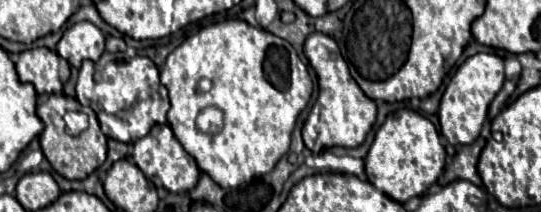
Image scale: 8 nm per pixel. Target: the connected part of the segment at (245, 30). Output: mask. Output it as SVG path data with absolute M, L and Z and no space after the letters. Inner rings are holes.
M245 20L217 22L189 36L167 56L161 68L161 84L169 90L171 110L167 114L167 122L173 134L183 144L183 148L195 158L197 166L225 190L235 189L235 186L273 170L277 160L289 150L291 132L295 128L297 116L307 106L313 90L309 72L299 60L295 48L287 40L267 30L253 28ZM201 78L211 80L213 86L203 96L195 96ZM203 106L215 106L223 112L221 132L213 134L213 138L205 138L205 132L201 132L195 124Z

